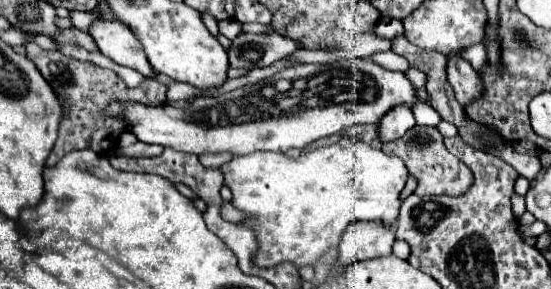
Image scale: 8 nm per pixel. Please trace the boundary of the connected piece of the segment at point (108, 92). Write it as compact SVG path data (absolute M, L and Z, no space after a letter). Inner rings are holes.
M29 41L25 43L27 49L27 57L37 65L37 69L41 71L41 75L47 79L47 83L55 89L55 93L67 101L67 117L61 121L59 127L59 139L53 147L53 155L49 155L47 159L47 167L53 167L65 153L75 151L75 149L93 149L97 153L109 151L119 135L125 131L125 123L123 121L115 121L111 117L105 117L103 109L107 107L109 101L137 101L143 105L163 105L165 103L165 91L167 87L155 79L145 79L137 89L129 89L123 79L109 69L101 69L89 61L77 61L71 57L65 57L59 51L45 51L41 49L37 43Z

